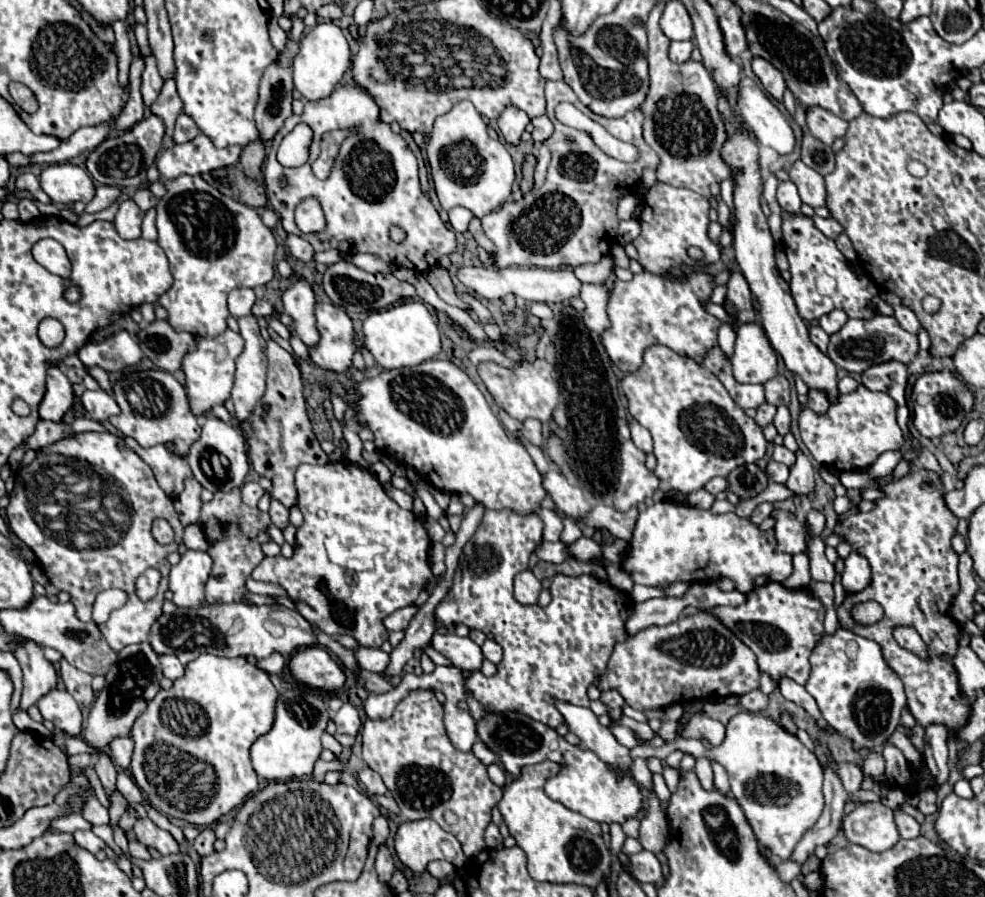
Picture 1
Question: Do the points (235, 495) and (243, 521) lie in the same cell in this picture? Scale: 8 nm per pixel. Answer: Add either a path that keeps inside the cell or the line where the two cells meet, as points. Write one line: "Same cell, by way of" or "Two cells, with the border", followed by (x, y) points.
Same cell, by way of (234, 508)

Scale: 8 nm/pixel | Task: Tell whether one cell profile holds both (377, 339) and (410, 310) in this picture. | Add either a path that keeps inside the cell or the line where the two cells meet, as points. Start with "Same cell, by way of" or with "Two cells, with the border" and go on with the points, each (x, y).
Same cell, by way of (402, 336)

